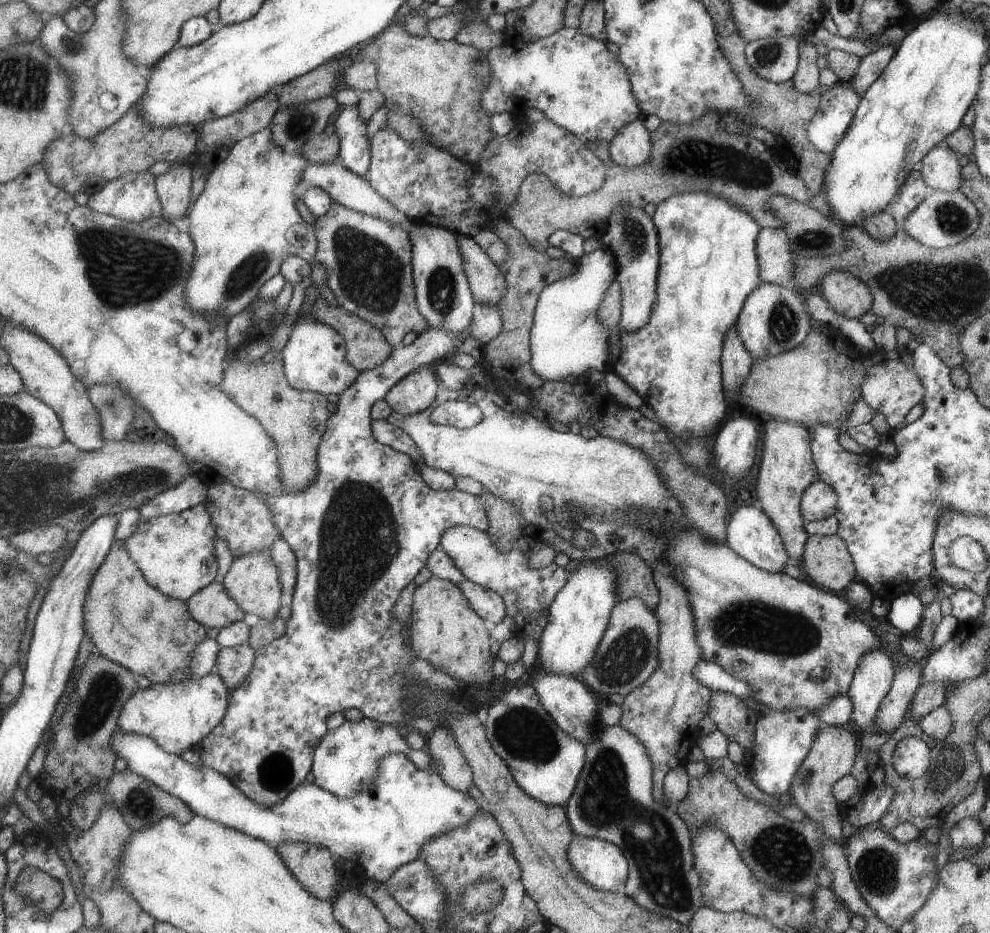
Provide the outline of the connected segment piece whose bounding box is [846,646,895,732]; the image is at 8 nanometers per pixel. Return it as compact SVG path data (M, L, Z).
M872 648L858 660L846 695L850 697L850 722L870 732L873 715L891 686L894 666L883 648Z

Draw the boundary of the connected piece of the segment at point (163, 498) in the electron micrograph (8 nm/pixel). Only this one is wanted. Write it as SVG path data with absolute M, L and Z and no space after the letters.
M195 473L187 475L181 483L177 483L174 487L167 487L153 499L147 499L137 508L138 513L141 517L153 518L157 515L178 513L203 503L206 483L200 481L198 477Z

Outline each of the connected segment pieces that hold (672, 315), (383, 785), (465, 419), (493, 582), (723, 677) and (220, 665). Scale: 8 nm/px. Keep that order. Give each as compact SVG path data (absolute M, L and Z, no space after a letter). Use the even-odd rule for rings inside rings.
M679 193L661 202L661 204L665 203L667 203L667 210L660 204L656 205L652 221L658 236L658 275L654 307L650 312L648 323L636 333L625 332L618 326L610 330L611 362L605 372L613 371L616 375L619 375L621 380L624 380L644 400L645 404L654 410L656 422L659 422L662 428L669 433L673 433L676 438L679 437L683 441L699 438L707 439L715 424L719 424L723 420L725 408L727 408L726 398L722 391L722 342L725 340L726 332L737 323L739 311L742 310L742 304L745 302L747 295L761 282L758 275L758 257L757 252L755 252L756 240L761 226L749 213L739 209L737 205L731 205L729 201L724 201L707 193Z
M121 726L114 732L112 749L126 760L126 768L143 776L149 782L171 793L188 804L195 815L201 815L230 829L246 834L251 838L266 841L271 848L280 842L304 842L322 846L341 859L349 859L357 866L362 880L371 879L385 883L402 864L409 863L421 855L422 844L439 835L467 824L480 811L479 805L467 792L455 790L439 776L438 771L429 766L420 769L402 754L389 754L378 764L378 774L369 788L354 797L336 797L333 793L320 789L315 783L300 784L279 804L262 807L243 795L231 781L211 767L196 767L185 762L179 755L166 753L156 745L155 740L144 734L125 732Z
M465 401L439 402L437 406L430 409L430 421L432 423L452 426L456 429L473 427L482 419L482 410L478 405Z
M459 525L445 530L439 546L447 553L447 556L451 557L459 572L462 572L467 580L502 596L506 605L506 614L515 622L513 636L521 637L523 640L534 638L538 642L546 626L550 604L554 596L558 594L558 590L561 590L566 583L568 574L563 567L553 562L546 562L541 568L532 569L528 565L529 554L521 554L516 547L503 553L494 542L491 542L486 531L470 526Z
M702 661L695 666L694 678L705 688L712 692L723 691L734 694L736 697L745 699L753 696L753 686L750 682L740 681L727 674L718 664Z
M243 643L232 647L221 647L218 652L214 671L222 677L229 691L245 680L254 664L254 650Z

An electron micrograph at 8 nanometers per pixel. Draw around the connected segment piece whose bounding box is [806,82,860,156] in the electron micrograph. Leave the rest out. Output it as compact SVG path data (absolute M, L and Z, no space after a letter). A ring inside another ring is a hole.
M841 82L823 89L817 114L806 128L810 143L822 155L831 155L841 142L854 118L859 99L851 86Z

